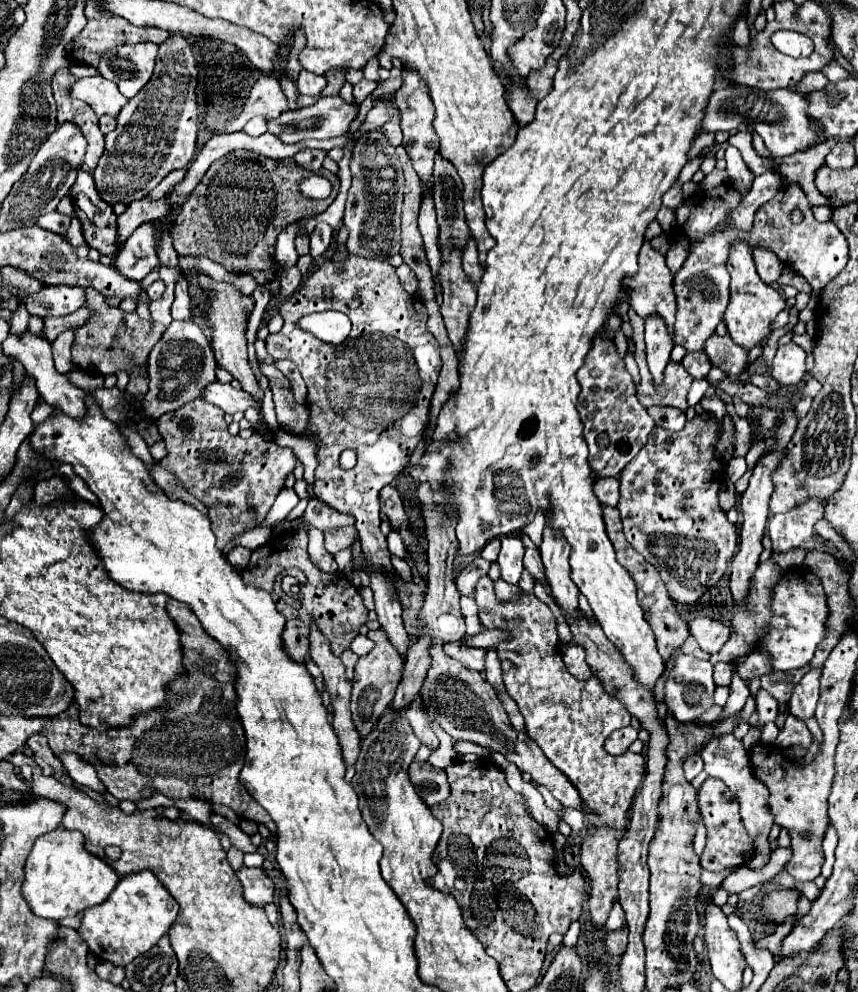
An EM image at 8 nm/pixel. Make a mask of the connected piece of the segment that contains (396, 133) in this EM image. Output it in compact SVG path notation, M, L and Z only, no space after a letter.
M398 116L390 118L390 120L384 124L384 134L386 134L388 142L394 144L394 146L398 146L398 144L402 142L402 130L400 130L400 118L398 118Z

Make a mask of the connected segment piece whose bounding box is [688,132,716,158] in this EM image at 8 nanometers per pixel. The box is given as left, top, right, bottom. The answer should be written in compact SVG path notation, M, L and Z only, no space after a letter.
M698 132L696 140L694 140L694 146L692 146L692 148L690 148L690 152L688 152L688 158L694 158L694 156L696 156L696 154L700 154L704 148L712 146L712 144L714 144L714 140L716 140L714 132Z

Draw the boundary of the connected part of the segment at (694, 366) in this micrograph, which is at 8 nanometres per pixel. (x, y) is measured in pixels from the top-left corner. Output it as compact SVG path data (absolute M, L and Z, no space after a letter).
M688 352L688 354L684 356L682 364L684 364L686 372L688 372L694 380L702 380L702 378L706 378L706 374L708 374L710 368L712 368L710 362L708 362L708 356L706 356L704 352L696 352L696 354Z

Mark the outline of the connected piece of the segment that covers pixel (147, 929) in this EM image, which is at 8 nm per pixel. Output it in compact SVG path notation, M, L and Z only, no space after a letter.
M140 870L122 876L106 902L84 910L78 932L100 960L110 960L116 966L128 966L136 956L148 952L164 934L168 934L176 916L178 902L164 888L158 876L152 870Z

